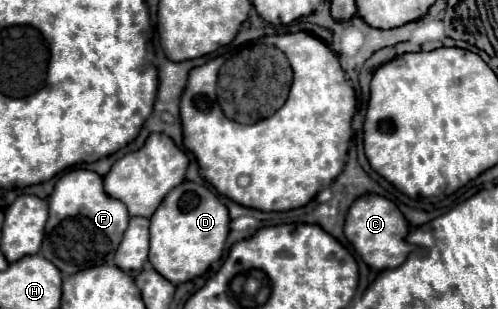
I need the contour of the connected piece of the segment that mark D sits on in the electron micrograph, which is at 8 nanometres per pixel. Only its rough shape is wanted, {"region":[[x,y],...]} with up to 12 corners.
{"region":[[174,187],[150,219],[150,263],[172,285],[224,253],[228,209]]}

